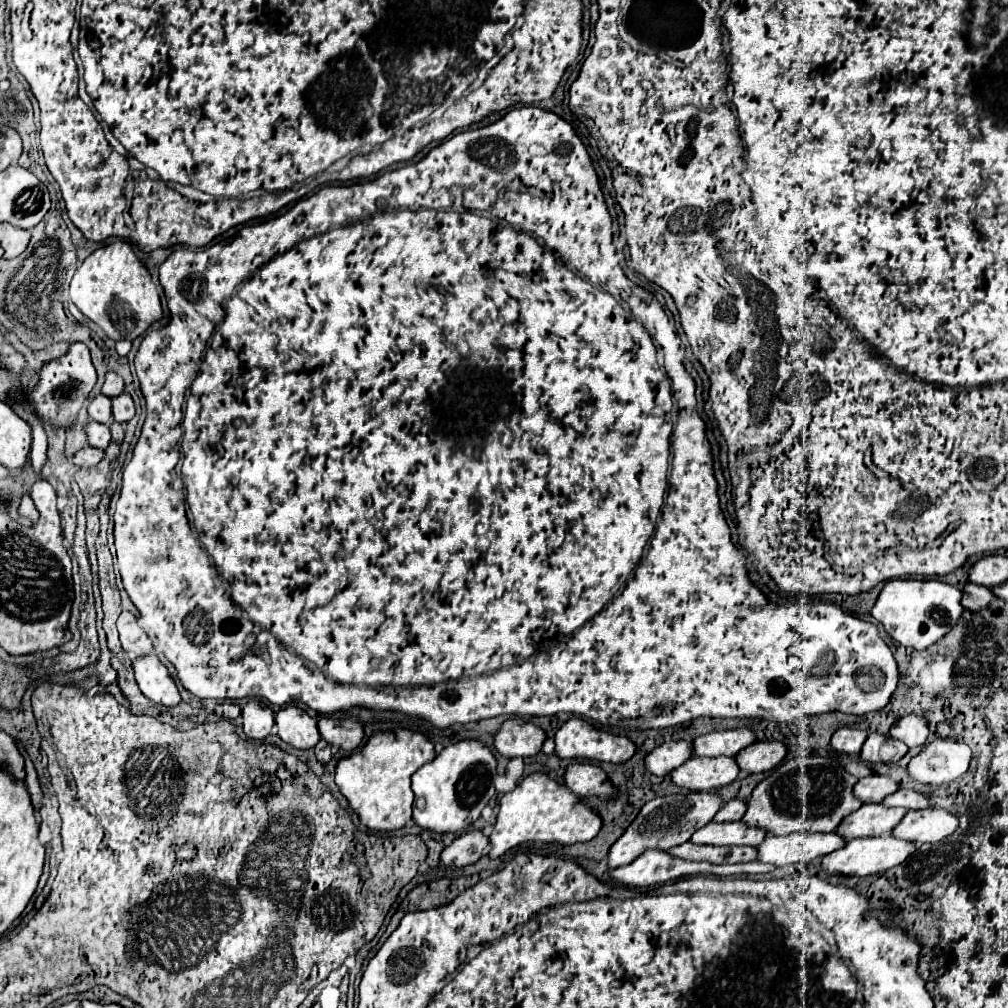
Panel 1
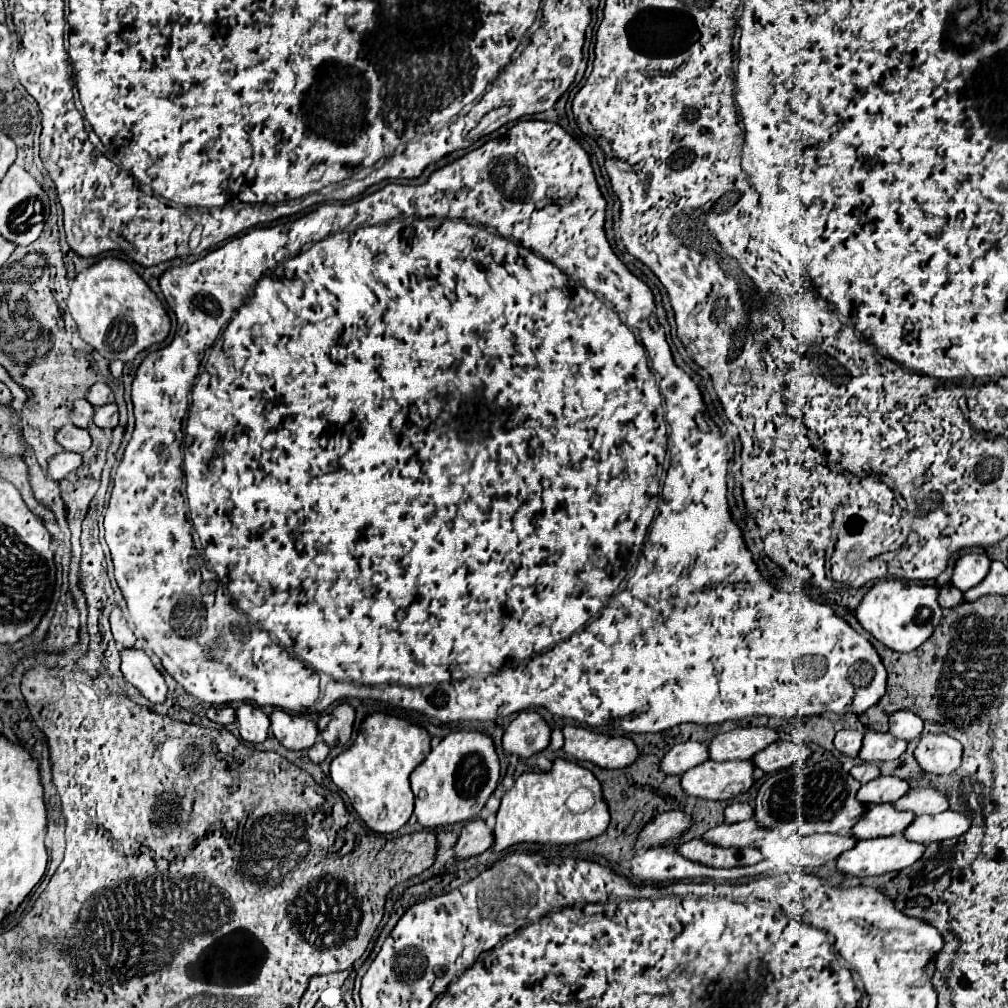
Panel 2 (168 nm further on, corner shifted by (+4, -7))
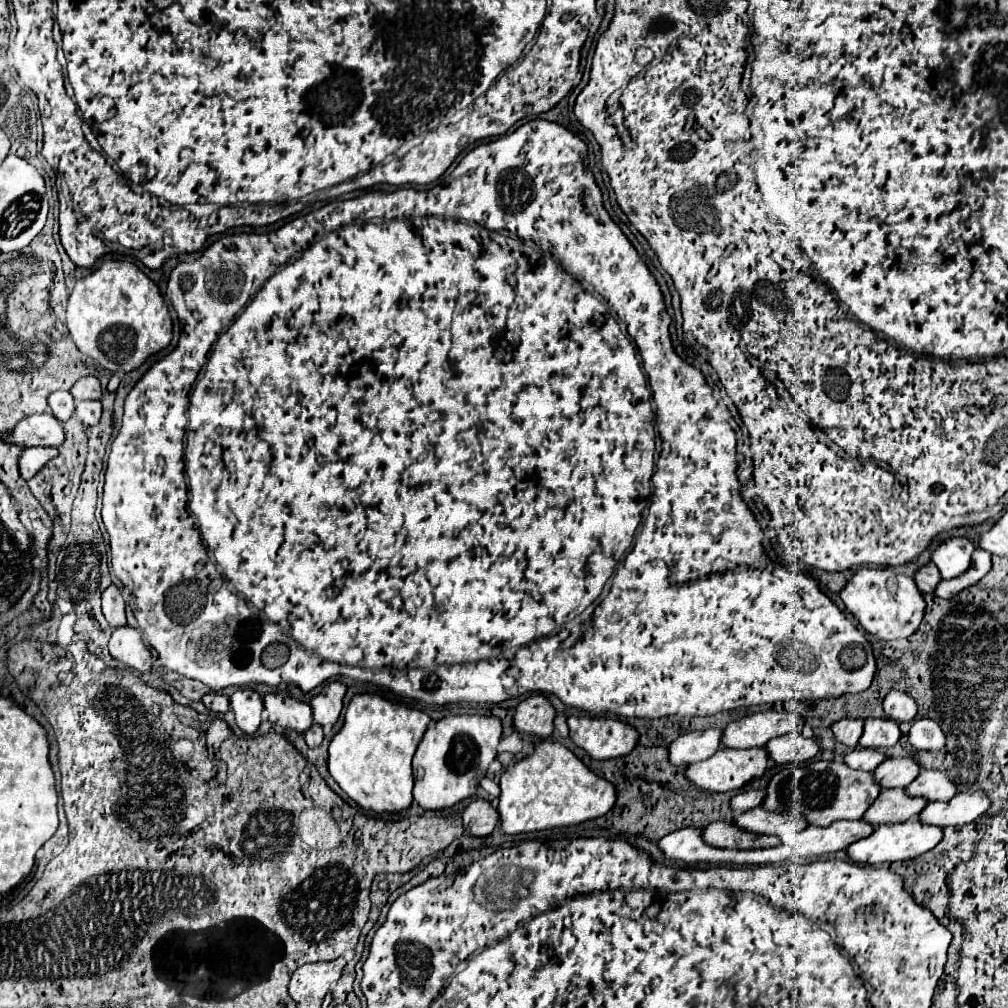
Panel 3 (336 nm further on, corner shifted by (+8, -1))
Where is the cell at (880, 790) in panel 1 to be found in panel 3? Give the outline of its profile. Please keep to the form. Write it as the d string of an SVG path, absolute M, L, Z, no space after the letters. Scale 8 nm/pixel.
M887 758L883 764L877 766L873 776L883 788L905 788L919 772L921 764L913 758Z

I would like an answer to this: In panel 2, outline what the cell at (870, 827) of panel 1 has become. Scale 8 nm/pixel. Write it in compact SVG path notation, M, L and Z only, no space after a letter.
M875 804L861 816L861 820L853 826L851 834L857 840L897 836L903 834L903 830L913 822L913 818L913 812L899 812L891 804Z

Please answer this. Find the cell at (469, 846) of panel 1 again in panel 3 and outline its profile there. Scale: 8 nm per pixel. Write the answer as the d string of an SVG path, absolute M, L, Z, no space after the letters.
M477 798L463 810L463 826L473 836L489 836L497 826L497 822L499 822L499 812L489 800Z

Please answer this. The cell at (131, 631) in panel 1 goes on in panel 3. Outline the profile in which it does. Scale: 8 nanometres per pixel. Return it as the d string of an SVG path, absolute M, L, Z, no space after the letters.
M111 584L103 592L103 616L107 618L111 628L127 624L125 622L125 600L123 600L123 596L115 584Z

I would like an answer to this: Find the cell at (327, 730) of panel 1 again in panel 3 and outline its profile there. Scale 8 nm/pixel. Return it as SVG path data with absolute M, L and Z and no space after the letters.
M333 680L333 682L327 682L323 686L323 690L311 700L311 708L313 708L313 718L317 724L325 726L325 728L331 728L339 714L341 714L341 708L343 708L343 696L345 696L345 690L347 686L339 680Z

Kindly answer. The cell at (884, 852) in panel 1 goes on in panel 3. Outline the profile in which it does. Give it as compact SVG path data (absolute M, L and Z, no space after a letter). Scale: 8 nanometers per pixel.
M917 818L909 820L909 822L901 822L901 824L885 824L881 828L877 828L869 838L861 838L857 842L853 842L847 848L847 854L853 862L859 864L883 864L883 862L897 862L897 860L911 860L917 858L925 852L929 852L931 848L935 848L943 838L943 830L929 826L929 824L921 824Z

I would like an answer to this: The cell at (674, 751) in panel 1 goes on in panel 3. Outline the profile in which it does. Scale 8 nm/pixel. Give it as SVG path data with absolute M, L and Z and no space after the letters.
M709 728L709 730L697 730L679 736L669 746L669 760L675 766L689 766L693 762L711 758L721 744L721 730Z

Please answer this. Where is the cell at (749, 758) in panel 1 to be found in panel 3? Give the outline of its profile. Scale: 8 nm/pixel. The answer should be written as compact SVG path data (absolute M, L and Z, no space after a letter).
M785 734L781 738L773 738L765 748L775 764L807 762L819 752L817 740L805 738L803 734Z

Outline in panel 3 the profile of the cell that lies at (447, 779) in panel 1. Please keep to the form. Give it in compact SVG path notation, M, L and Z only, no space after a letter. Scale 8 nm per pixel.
M445 716L433 728L427 728L413 756L415 788L413 798L425 810L443 810L471 798L479 780L497 756L497 744L503 726L495 716Z

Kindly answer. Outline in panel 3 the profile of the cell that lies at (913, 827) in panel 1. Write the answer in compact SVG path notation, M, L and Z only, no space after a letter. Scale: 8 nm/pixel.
M967 790L955 794L947 802L929 802L919 814L919 820L923 824L933 824L939 828L963 826L983 816L989 810L989 806L991 806L991 798L985 792Z

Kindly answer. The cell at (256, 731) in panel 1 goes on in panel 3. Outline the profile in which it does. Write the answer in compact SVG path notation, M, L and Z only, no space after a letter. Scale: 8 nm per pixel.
M239 688L229 698L231 708L235 712L235 722L245 734L253 734L261 724L261 712L263 712L263 700L259 692L251 688Z

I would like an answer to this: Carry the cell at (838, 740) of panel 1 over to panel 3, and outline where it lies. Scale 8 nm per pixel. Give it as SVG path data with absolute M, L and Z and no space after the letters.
M853 718L837 720L837 724L833 724L831 730L839 742L847 744L849 748L855 748L863 734L863 720L853 720Z

